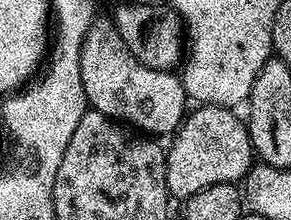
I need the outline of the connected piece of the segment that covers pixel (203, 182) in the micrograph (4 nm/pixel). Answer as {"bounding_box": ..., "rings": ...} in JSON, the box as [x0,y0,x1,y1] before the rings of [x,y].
{"bounding_box":[165,105,251,201],"rings":[[[199,105],[179,124],[179,130],[170,140],[171,147],[166,148],[165,181],[172,200],[182,201],[193,197],[193,193],[201,193],[201,189],[209,189],[209,185],[238,184],[251,170],[251,138],[246,122],[238,119],[235,113],[229,107]]]}

